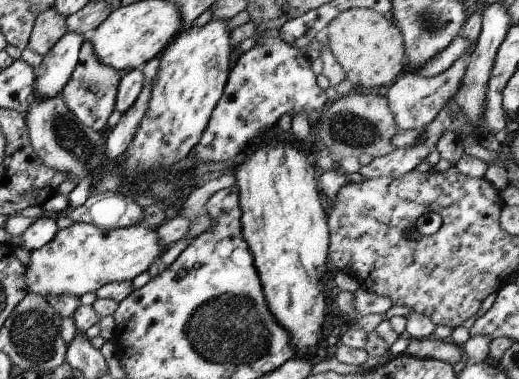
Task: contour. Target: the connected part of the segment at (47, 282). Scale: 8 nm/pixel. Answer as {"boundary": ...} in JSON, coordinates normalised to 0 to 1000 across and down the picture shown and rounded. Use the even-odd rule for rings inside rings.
{"boundary":[[[141,586],[110,607],[85,649],[56,662],[56,691],[46,702],[48,763],[87,789],[119,778],[154,784],[216,741],[254,741],[293,689],[304,686],[316,660],[320,652],[308,649],[301,615],[274,591],[197,604],[177,588]]]}

